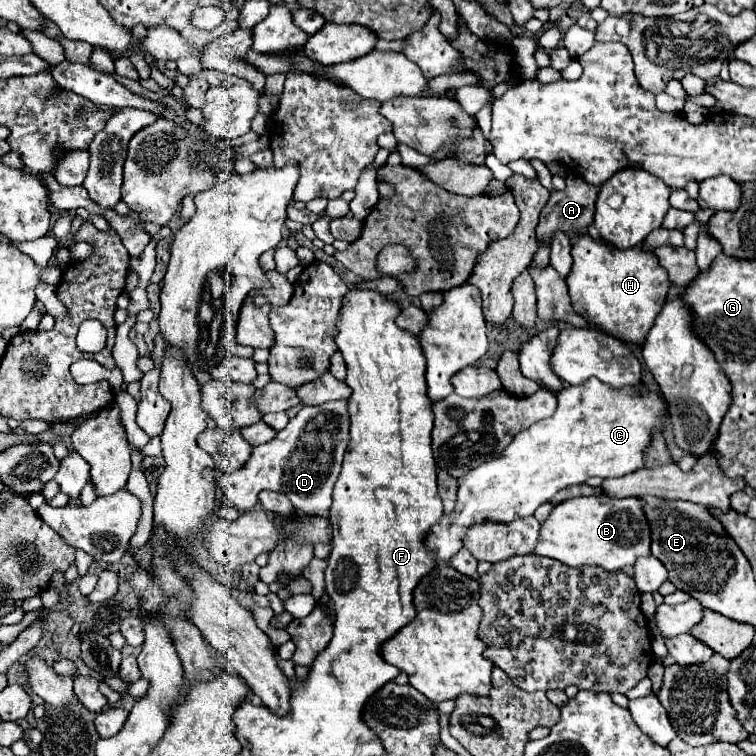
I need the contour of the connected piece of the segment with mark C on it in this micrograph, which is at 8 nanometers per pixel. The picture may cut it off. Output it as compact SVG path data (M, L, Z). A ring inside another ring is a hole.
M592 378L580 386L566 386L558 394L558 408L550 418L544 418L532 428L514 436L512 444L498 456L486 464L480 464L468 472L468 476L460 476L458 480L458 500L456 508L450 516L442 516L438 524L430 528L430 534L424 536L428 552L436 554L436 564L448 564L448 560L464 546L462 540L470 526L480 522L502 522L508 524L516 518L532 516L534 510L548 502L558 490L582 484L590 476L600 478L618 478L628 472L636 472L644 466L642 452L650 444L650 432L660 430L662 418L668 412L668 404L660 392L636 392L632 386L628 388L610 388L608 384Z

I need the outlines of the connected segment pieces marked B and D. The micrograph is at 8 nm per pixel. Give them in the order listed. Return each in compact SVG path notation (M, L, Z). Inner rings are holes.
M568 498L552 508L540 526L540 540L532 550L536 556L554 558L566 566L600 566L606 572L616 572L632 566L638 556L650 554L650 526L644 518L638 498Z
M344 400L326 402L320 406L304 406L284 430L270 442L252 450L244 468L224 474L218 488L238 510L252 510L258 502L258 492L276 490L290 498L292 506L310 516L328 516L332 504L332 488L338 480L342 456L350 440L350 420Z

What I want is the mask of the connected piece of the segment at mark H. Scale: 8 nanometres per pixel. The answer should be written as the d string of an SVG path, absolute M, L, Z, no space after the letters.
M576 234L570 238L572 244L572 268L570 274L566 276L566 284L570 288L570 298L574 310L588 322L594 324L596 328L624 340L636 346L642 346L646 340L648 330L652 328L656 316L660 314L666 296L670 292L672 282L668 280L668 272L658 264L658 258L654 252L644 252L644 248L628 248L628 250L618 250L612 248L604 240L594 240L590 234Z

